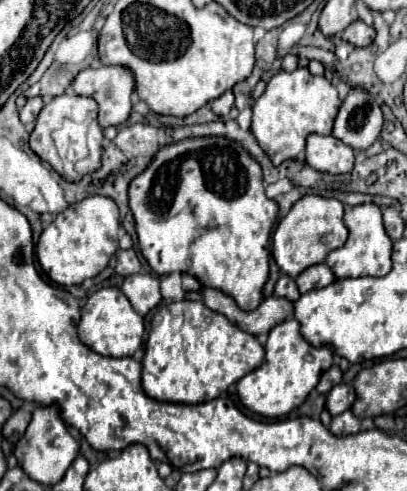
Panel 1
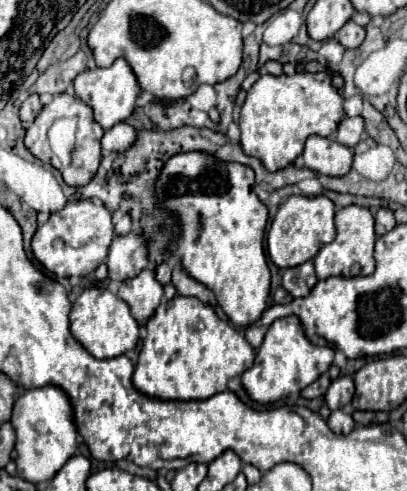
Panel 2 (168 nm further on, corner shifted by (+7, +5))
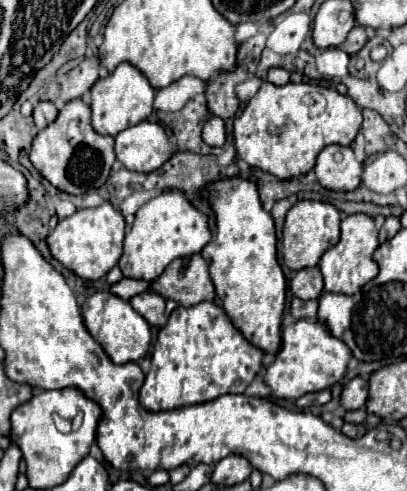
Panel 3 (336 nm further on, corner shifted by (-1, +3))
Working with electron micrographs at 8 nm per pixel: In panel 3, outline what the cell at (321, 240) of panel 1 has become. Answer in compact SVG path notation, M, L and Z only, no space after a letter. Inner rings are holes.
M302 200L294 204L285 218L282 230L282 256L290 270L302 270L316 266L322 254L340 240L340 212L328 202Z

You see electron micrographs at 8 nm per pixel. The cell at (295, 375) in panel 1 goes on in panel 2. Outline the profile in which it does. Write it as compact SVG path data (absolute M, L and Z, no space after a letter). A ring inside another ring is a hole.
M284 316L274 320L264 336L260 350L256 352L256 362L250 370L242 374L242 386L248 392L250 400L258 404L272 404L280 398L286 398L294 390L302 390L312 384L320 374L324 374L334 360L334 350L328 346L314 346L302 330L302 324L296 316Z

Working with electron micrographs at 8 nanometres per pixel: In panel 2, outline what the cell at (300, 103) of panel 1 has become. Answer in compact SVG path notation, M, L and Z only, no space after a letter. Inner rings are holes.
M296 72L292 76L264 74L248 90L248 98L240 110L240 144L248 156L258 158L270 172L274 172L286 168L302 154L310 134L332 136L342 118L342 96L332 86L326 72Z

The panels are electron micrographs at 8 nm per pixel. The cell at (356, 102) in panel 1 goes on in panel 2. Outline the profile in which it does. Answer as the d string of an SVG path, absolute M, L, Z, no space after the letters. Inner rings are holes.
M344 116L336 128L336 140L344 146L354 148L364 136L364 118L362 116Z

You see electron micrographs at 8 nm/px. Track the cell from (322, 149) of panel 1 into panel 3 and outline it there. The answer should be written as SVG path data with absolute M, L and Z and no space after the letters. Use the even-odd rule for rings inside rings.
M338 144L326 146L320 152L314 172L324 188L336 192L356 190L362 182L362 164L354 158L352 148Z

